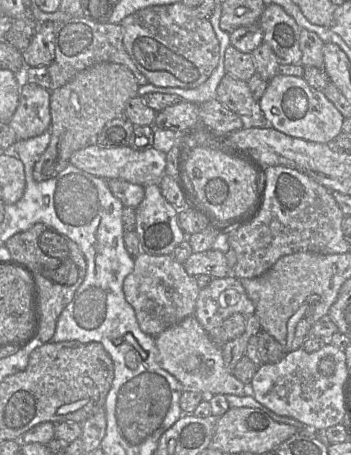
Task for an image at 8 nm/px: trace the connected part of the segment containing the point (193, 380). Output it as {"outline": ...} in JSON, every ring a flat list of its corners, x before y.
{"outline":[[194,315,167,328,155,337,160,366,174,376,185,389,200,391,205,396,232,394,244,396,244,384,224,366,222,347,208,336]]}

